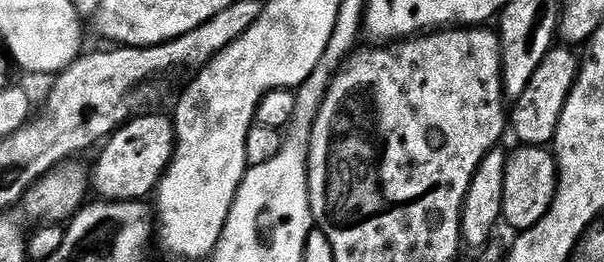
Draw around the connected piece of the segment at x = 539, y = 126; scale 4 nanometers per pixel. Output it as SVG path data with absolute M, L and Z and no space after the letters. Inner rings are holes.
M556 46L546 52L540 68L529 81L528 88L515 101L513 112L510 112L510 128L518 138L521 145L543 146L549 145L558 131L559 118L563 112L563 106L570 95L570 88L574 86L578 78L580 60L575 56L573 49L565 46Z

